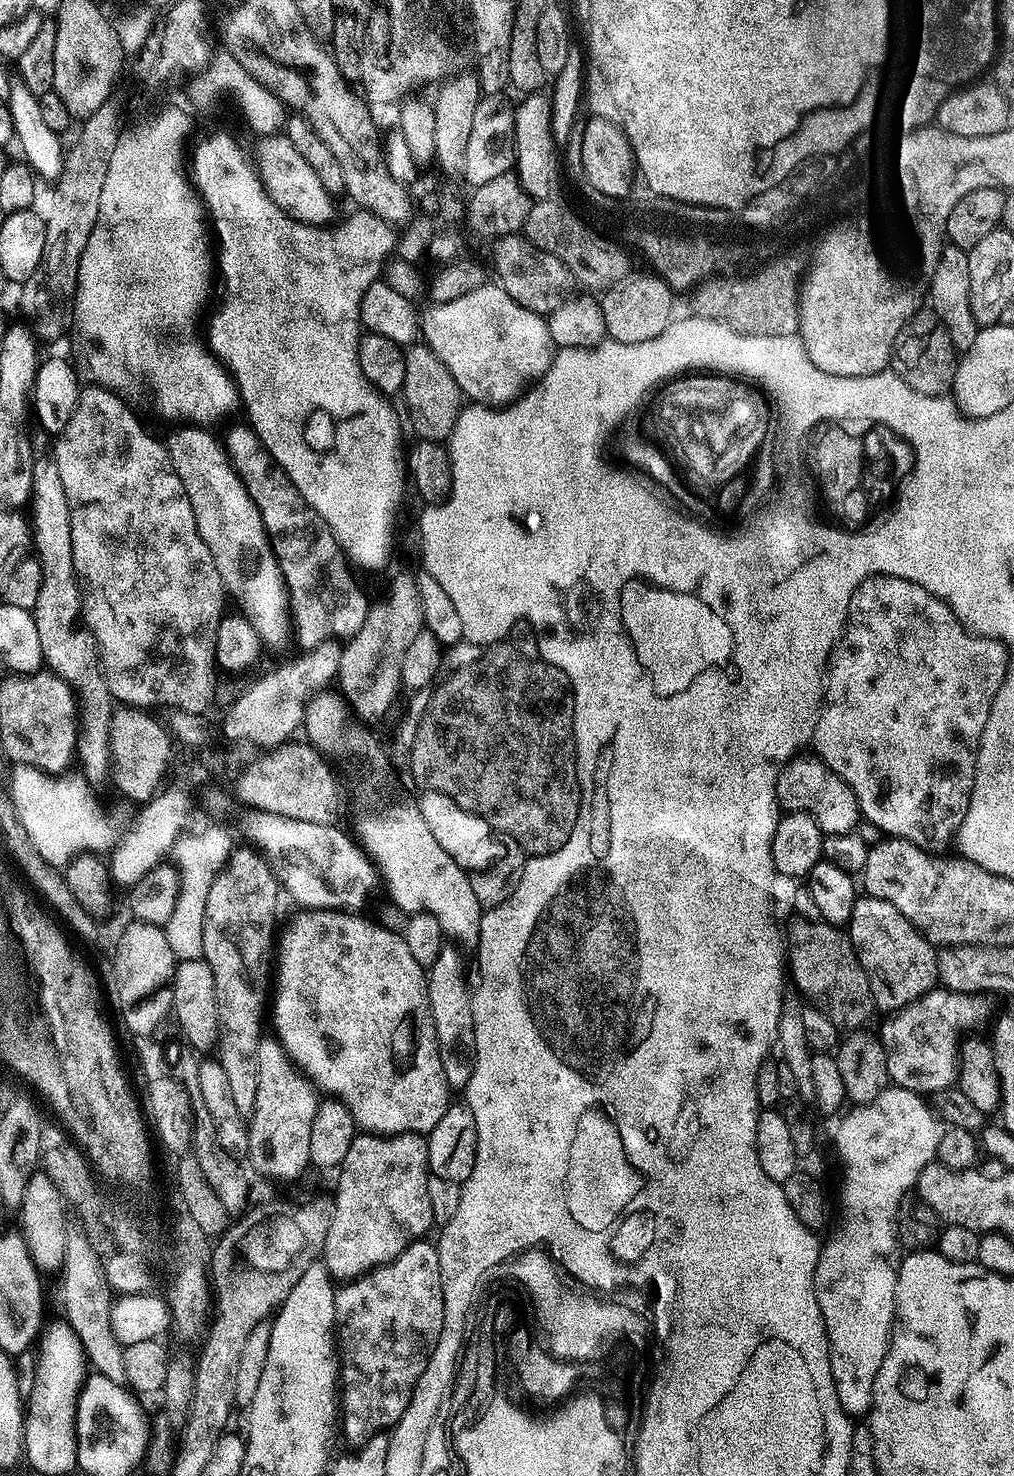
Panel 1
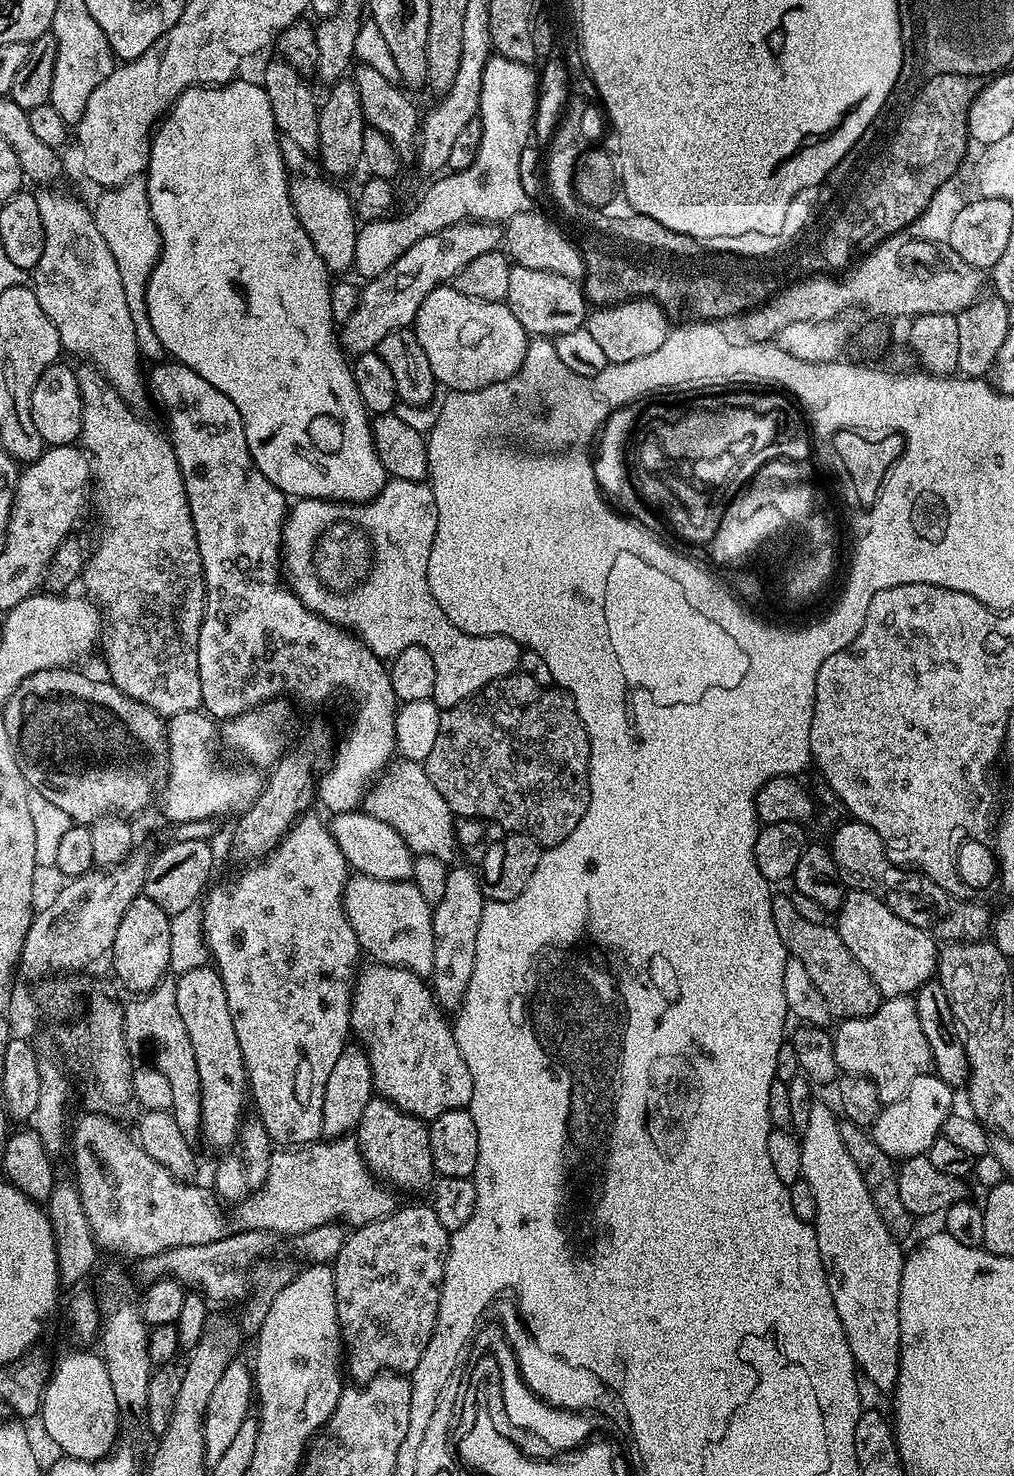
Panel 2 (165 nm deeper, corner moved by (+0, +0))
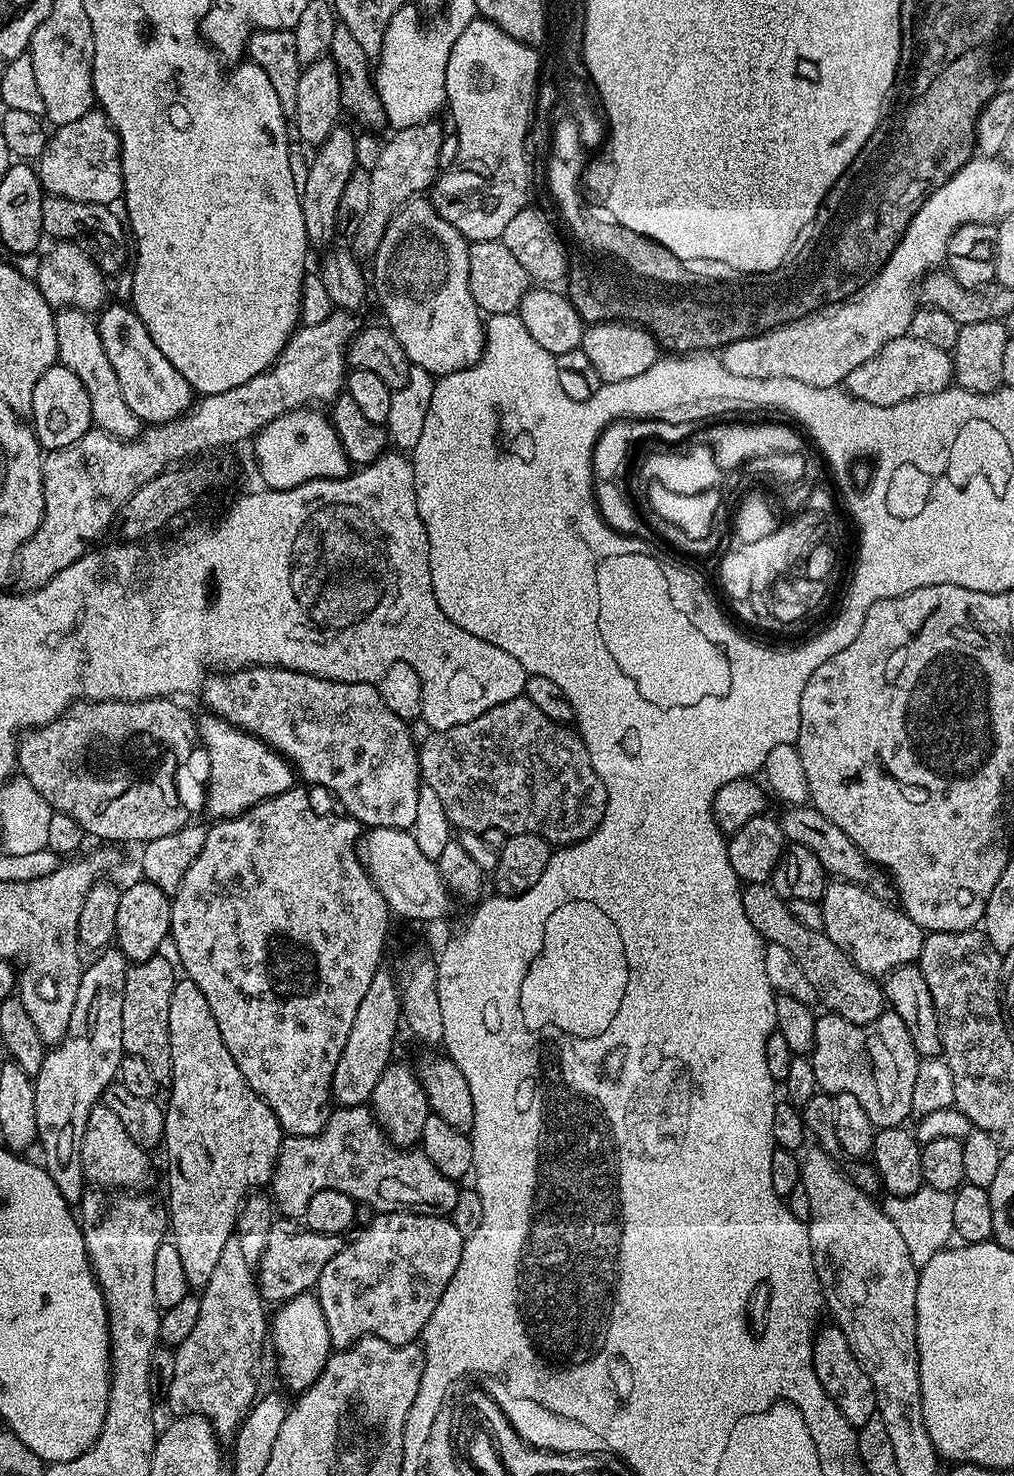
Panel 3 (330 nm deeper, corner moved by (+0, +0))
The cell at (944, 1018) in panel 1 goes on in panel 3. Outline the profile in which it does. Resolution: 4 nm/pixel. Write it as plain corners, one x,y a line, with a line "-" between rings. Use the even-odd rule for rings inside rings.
885,1010
869,1024
846,1022
846,1018
831,1014
817,1015
810,1059
814,1066
817,1085
829,1094
854,1094
854,1098
858,1098
862,1110
866,1110
866,1115
876,1129
901,1127
905,1123
904,1119
913,1115
914,1082
918,1078
921,1057
910,1038
910,1030
906,1030
906,1022
902,1022
902,1018
898,1018
896,1012

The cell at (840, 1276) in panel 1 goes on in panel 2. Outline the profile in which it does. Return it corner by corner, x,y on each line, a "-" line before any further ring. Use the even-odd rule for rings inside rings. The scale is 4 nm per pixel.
934,1074
914,1078
902,1098
881,1107
880,1117
870,1128
872,1139
886,1155
900,1162
909,1160
912,1156
925,1155
937,1136
943,1133
946,1118
954,1111
952,1096
954,1090
950,1085

